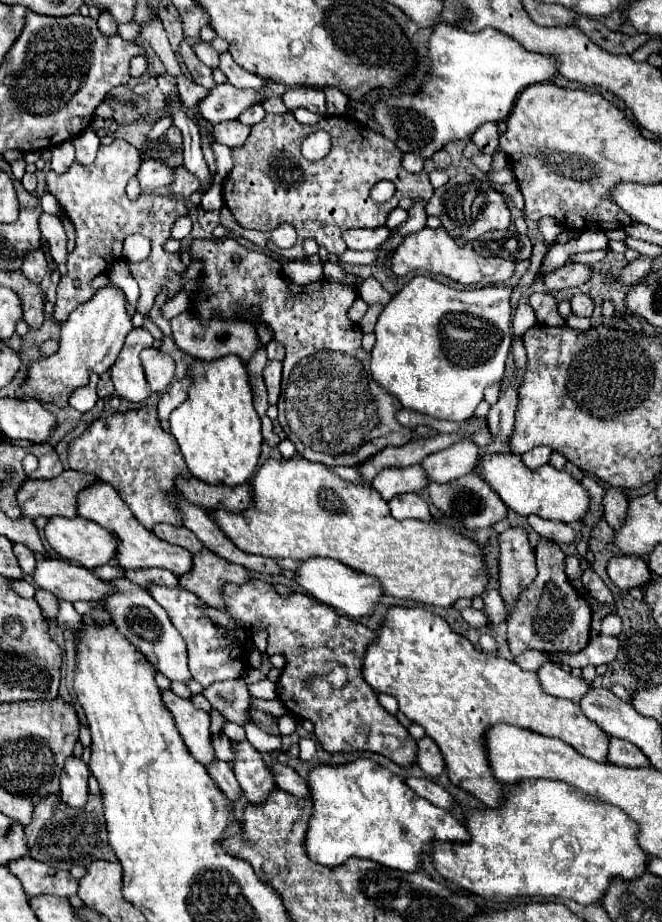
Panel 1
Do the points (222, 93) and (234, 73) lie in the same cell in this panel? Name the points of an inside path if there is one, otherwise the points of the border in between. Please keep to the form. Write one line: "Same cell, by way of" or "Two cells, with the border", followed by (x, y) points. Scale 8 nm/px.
Two cells, with the border (227, 81), (230, 84), (233, 84), (236, 88), (260, 89), (261, 85), (264, 85), (264, 79)

